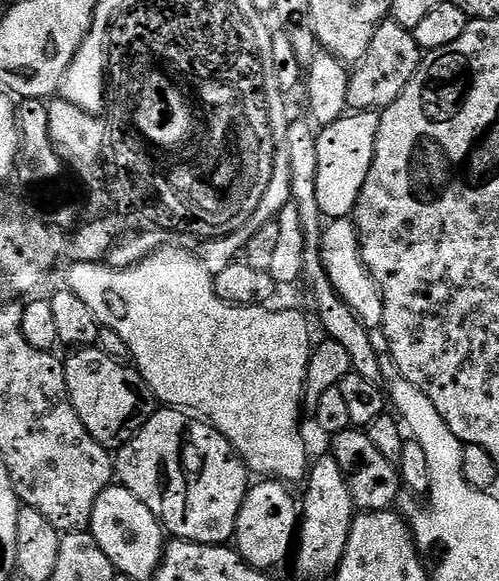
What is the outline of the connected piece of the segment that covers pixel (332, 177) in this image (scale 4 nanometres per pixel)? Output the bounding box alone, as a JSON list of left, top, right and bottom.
[315,111,381,218]

